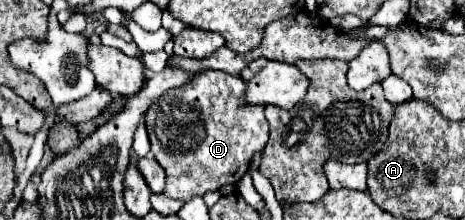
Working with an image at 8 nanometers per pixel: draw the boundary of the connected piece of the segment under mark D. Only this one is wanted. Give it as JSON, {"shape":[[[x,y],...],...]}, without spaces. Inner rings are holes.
{"shape":[[[206,70],[188,82],[182,88],[168,90],[154,102],[146,112],[146,130],[152,144],[152,154],[158,164],[166,170],[166,188],[168,198],[182,202],[192,200],[194,196],[204,196],[208,190],[218,190],[226,184],[238,184],[238,180],[248,170],[250,158],[256,150],[262,150],[268,142],[268,122],[262,106],[246,104],[242,100],[244,82],[240,76],[226,74],[222,70]]]}

